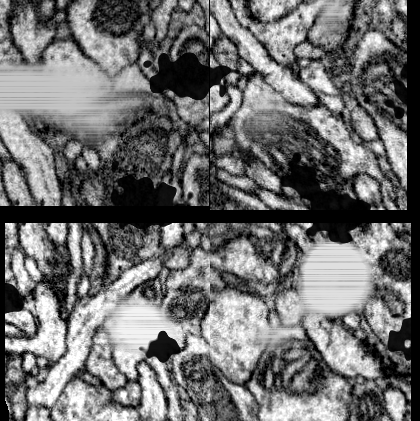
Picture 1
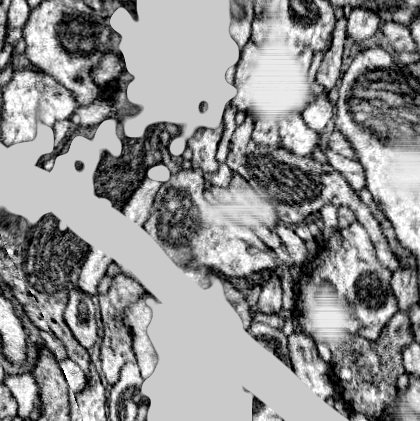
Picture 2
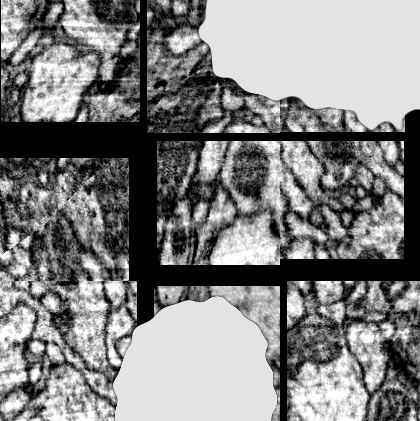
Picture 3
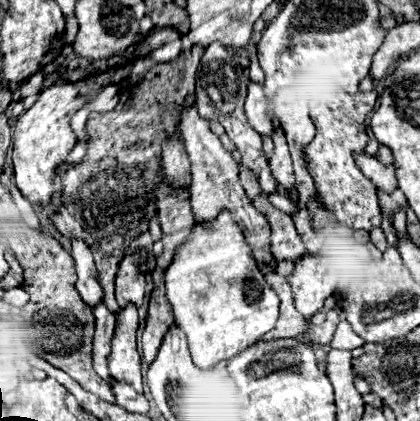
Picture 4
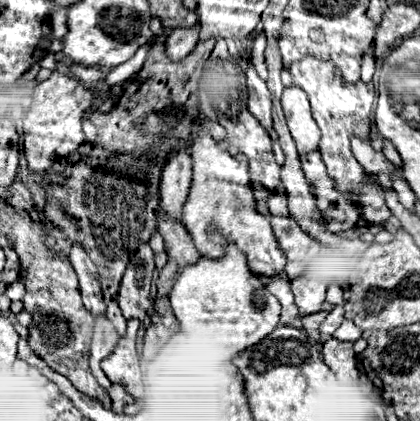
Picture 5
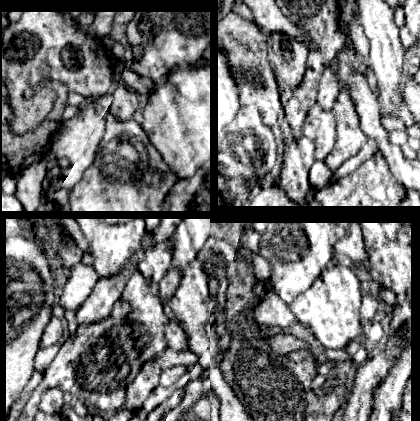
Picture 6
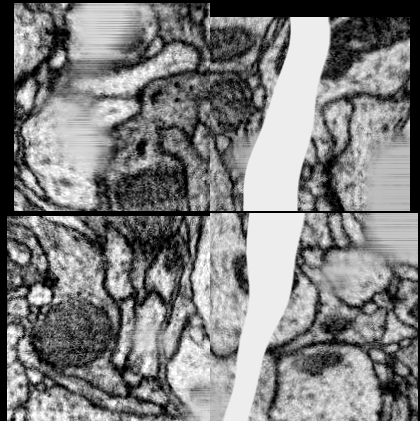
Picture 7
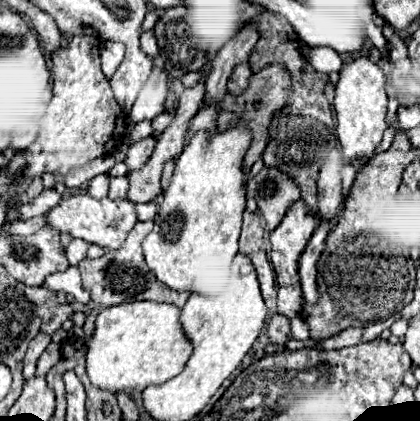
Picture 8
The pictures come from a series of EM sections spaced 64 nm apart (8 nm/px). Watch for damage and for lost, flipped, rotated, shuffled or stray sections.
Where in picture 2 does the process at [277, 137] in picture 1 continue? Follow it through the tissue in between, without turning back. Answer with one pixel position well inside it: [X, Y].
[293, 184]

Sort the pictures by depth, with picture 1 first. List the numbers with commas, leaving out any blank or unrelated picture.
1, 6, 2, 3, 5, 4, 7, 8

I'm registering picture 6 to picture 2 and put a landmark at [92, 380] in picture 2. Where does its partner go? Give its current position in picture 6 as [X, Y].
[297, 120]

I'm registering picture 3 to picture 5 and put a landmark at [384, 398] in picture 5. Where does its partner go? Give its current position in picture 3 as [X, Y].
[407, 378]

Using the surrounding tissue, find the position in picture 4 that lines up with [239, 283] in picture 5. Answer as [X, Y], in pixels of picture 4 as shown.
[239, 276]

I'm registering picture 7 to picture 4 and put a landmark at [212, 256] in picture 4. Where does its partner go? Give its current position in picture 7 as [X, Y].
[217, 252]

